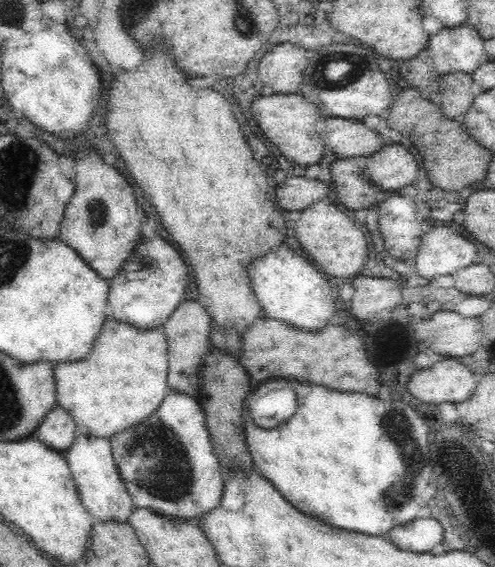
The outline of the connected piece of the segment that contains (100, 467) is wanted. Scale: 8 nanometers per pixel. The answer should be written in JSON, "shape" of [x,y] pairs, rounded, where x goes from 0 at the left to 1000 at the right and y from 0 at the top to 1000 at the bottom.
{"shape":[[[156,765],[141,790],[125,797],[145,843],[154,852],[154,864],[166,892],[188,910],[192,917],[232,917],[234,921],[259,922],[259,910],[271,899],[271,887],[251,848],[242,841],[234,813],[226,806],[226,788],[216,772],[174,769]]]}

